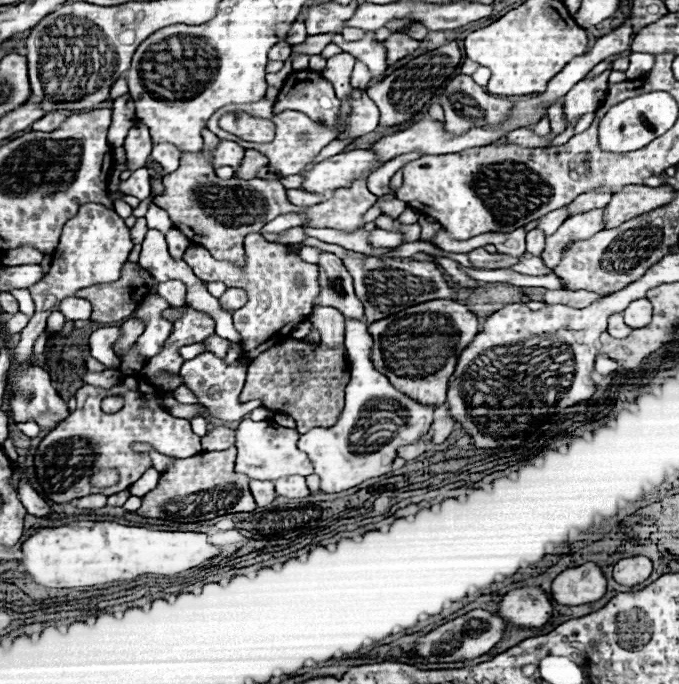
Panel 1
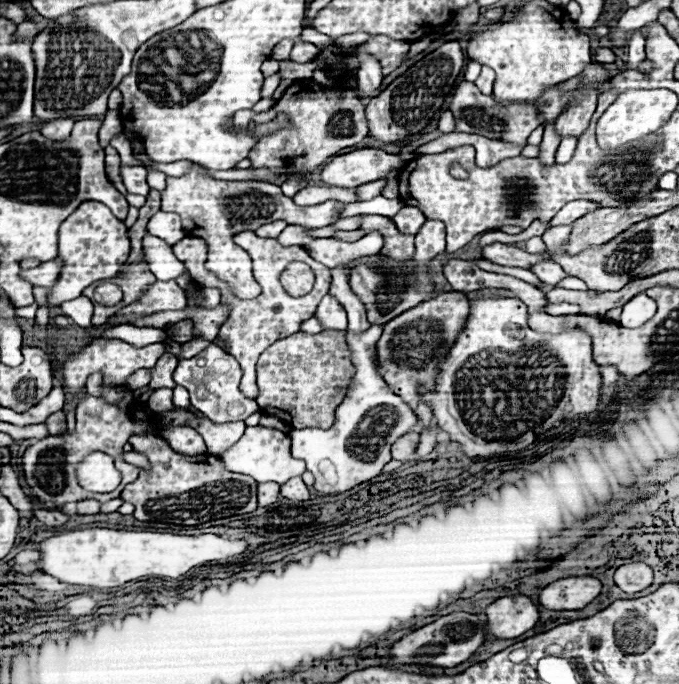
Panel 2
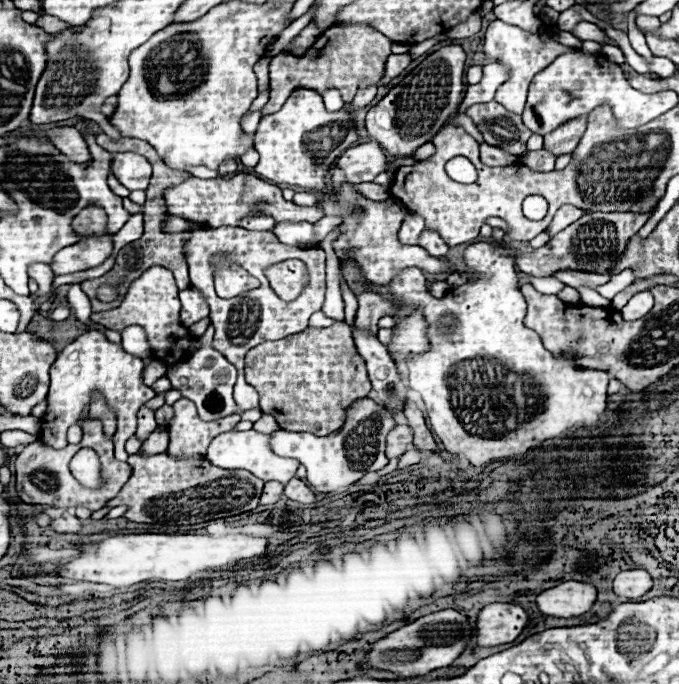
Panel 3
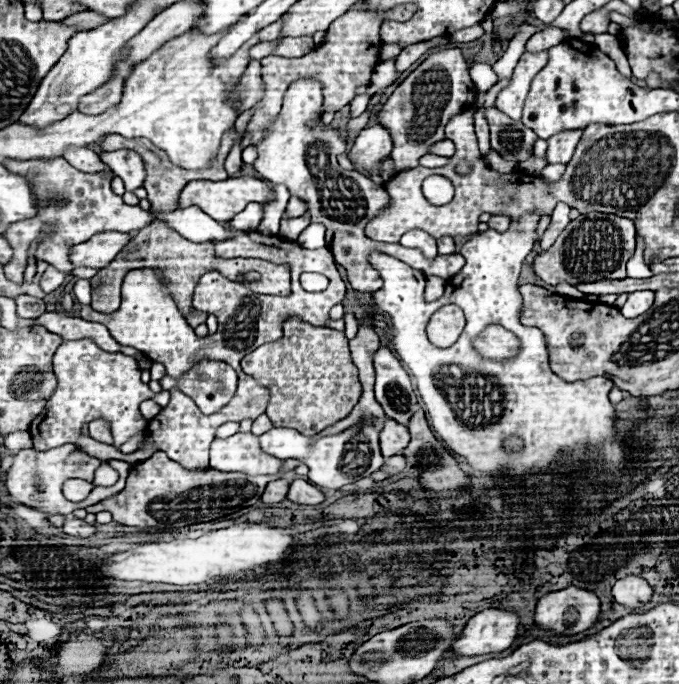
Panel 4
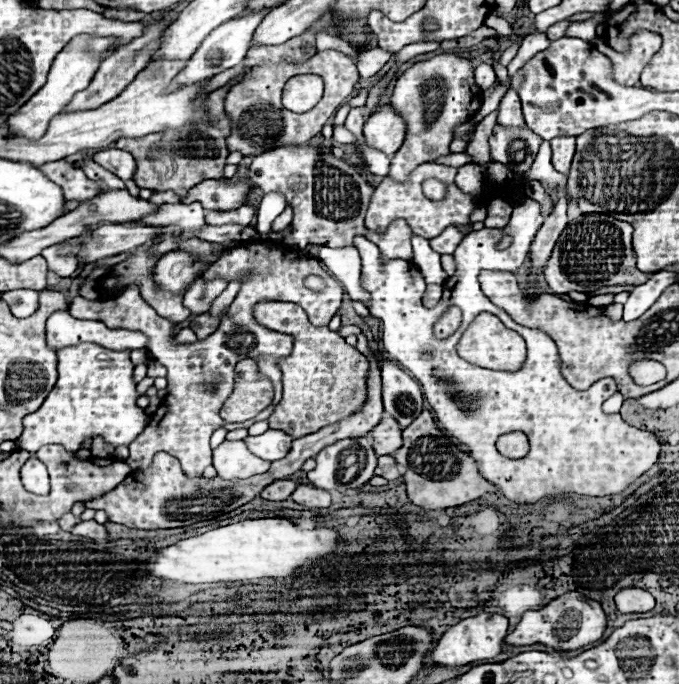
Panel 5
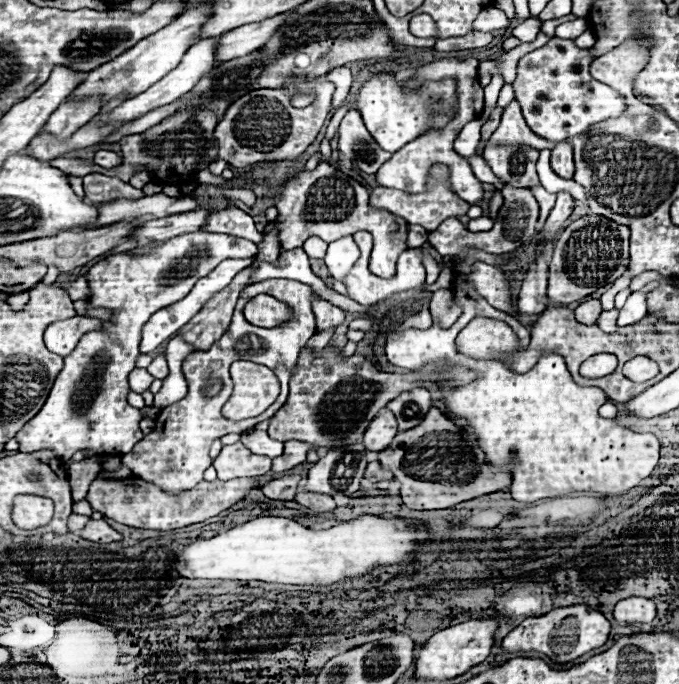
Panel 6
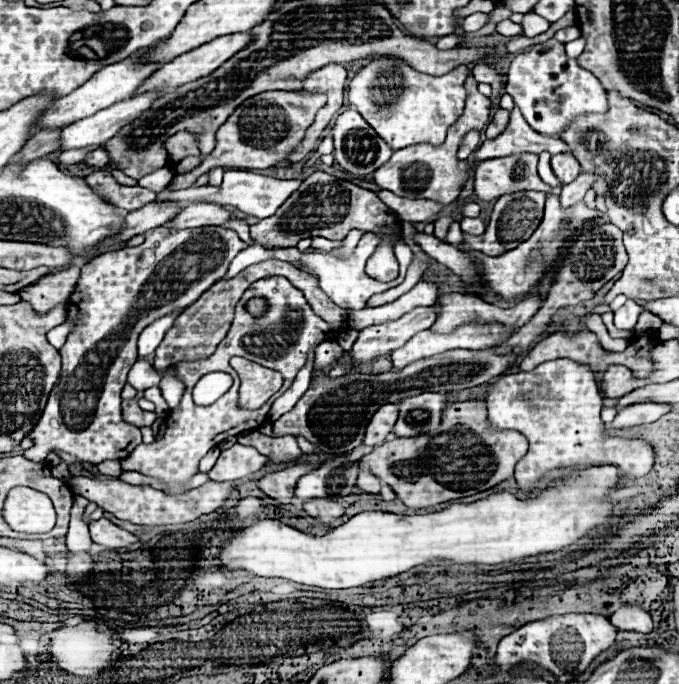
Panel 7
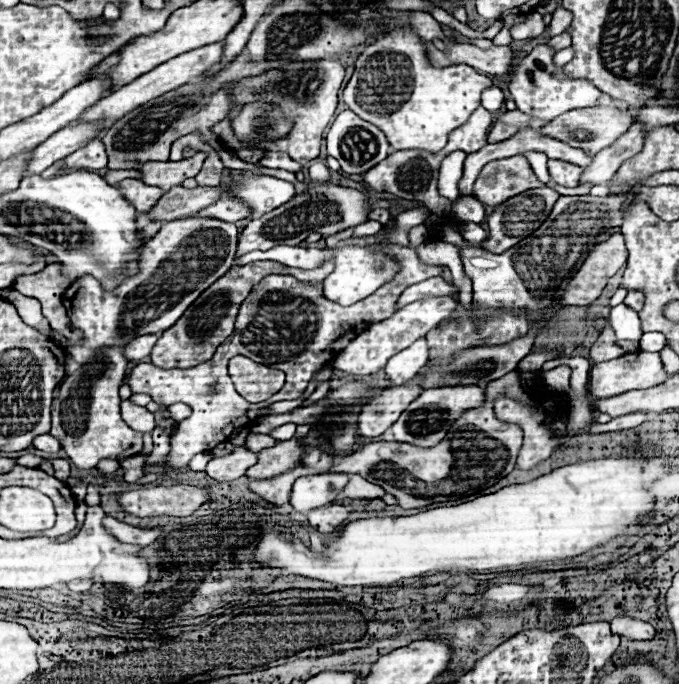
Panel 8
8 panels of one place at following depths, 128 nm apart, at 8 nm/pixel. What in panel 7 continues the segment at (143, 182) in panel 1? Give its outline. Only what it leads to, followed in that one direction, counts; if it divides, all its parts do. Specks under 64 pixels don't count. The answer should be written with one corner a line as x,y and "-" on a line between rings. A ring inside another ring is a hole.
96,148
96,150
92,150
92,152
88,152
86,156
84,156
84,164
88,164
88,166
96,166
96,168
104,168
104,166
108,166
108,152
104,150
104,148

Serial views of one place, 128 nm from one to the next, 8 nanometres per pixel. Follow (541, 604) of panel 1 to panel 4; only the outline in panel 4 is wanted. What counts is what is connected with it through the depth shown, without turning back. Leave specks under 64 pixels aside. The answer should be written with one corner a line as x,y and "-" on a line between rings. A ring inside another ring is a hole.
488,608
468,620
458,634
452,656
482,656
510,648
518,632
518,616
514,612

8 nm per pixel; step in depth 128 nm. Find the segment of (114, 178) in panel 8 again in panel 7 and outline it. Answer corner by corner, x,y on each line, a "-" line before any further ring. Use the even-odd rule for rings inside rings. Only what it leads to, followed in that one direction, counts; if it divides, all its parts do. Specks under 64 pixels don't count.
166,165
154,172
144,176
138,181
138,184
142,187
154,190
154,192
160,192
171,182
173,178
173,166

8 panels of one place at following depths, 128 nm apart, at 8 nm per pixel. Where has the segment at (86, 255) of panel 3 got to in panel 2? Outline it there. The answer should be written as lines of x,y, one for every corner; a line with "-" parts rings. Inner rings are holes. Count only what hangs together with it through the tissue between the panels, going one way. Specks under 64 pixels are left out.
58,256
54,260
48,260
32,270
22,270
22,278
32,282
34,286
46,286
52,288
56,284
56,278
60,278
60,270
64,266
64,260

